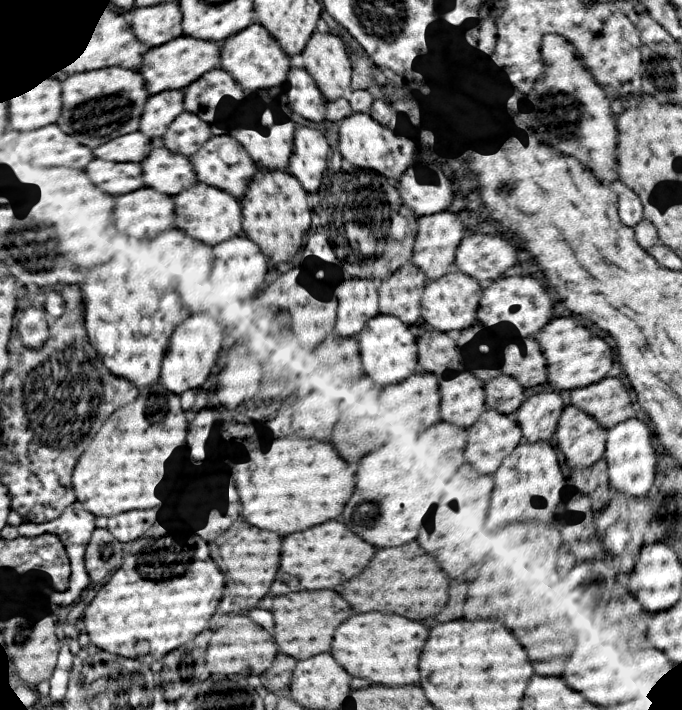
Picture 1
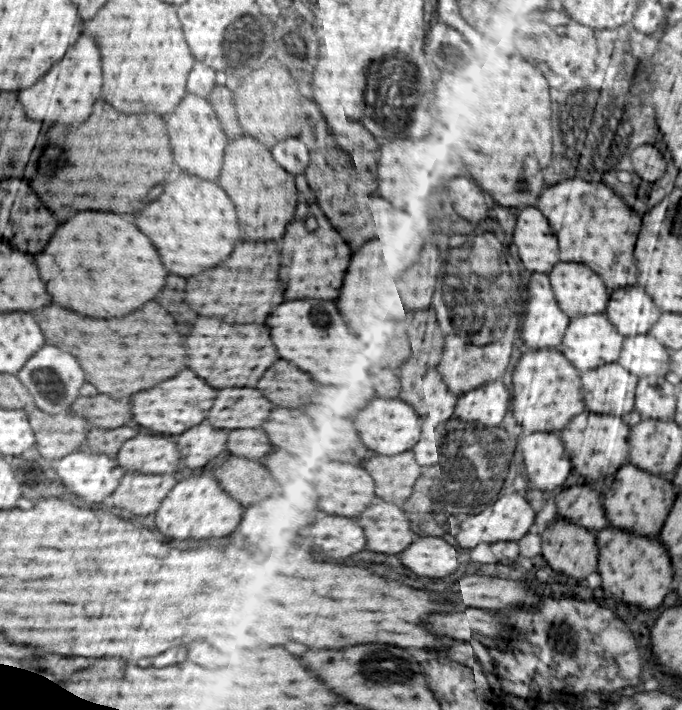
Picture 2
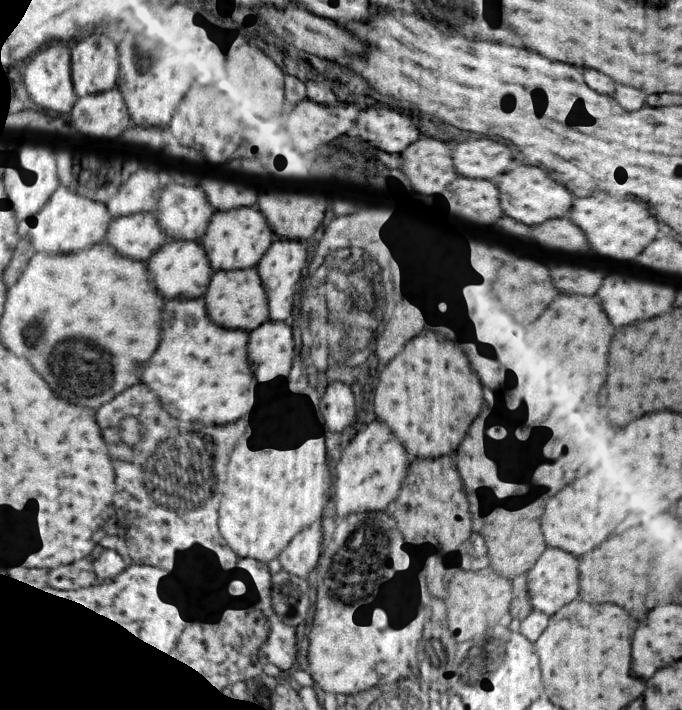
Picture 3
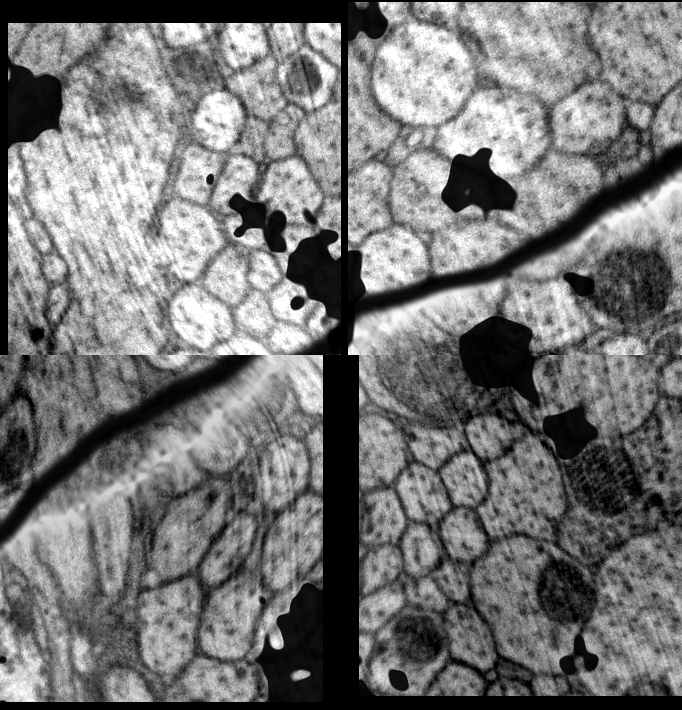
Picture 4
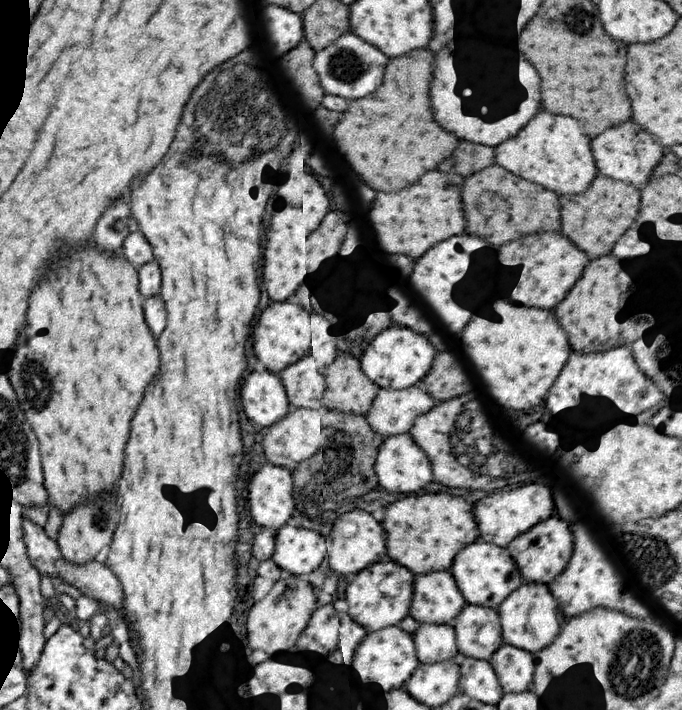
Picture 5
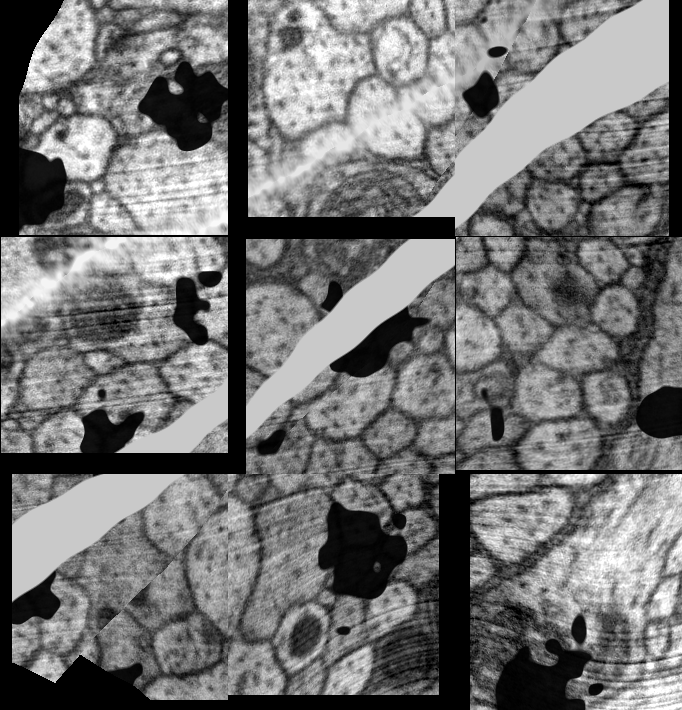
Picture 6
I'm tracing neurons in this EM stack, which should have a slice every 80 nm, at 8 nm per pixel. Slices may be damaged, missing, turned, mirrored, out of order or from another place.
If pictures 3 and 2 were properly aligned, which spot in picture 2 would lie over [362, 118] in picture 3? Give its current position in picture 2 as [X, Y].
[460, 531]

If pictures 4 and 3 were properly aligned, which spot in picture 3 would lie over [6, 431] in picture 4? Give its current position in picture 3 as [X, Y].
[459, 0]

